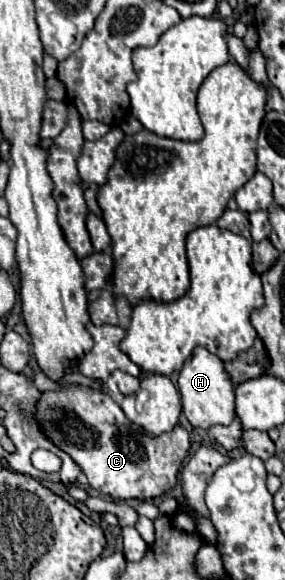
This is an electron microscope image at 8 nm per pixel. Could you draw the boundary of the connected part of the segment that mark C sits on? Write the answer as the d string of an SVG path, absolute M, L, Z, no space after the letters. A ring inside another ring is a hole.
M58 384L56 390L42 392L40 402L36 402L36 422L44 432L44 436L52 440L54 446L64 450L82 468L90 486L94 490L108 494L112 500L132 500L132 498L148 500L148 498L162 496L176 484L182 460L190 450L188 432L180 424L174 426L176 430L164 432L160 436L148 434L144 428L130 422L122 412L122 408L108 394L94 390L90 386Z

